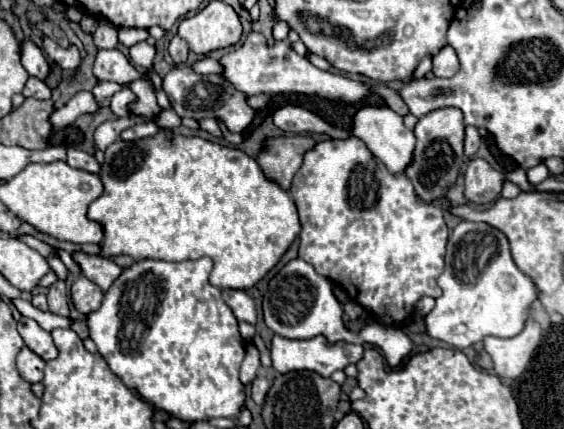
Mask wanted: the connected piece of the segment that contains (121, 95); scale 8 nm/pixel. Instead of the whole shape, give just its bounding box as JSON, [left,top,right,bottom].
[110,87,136,117]

